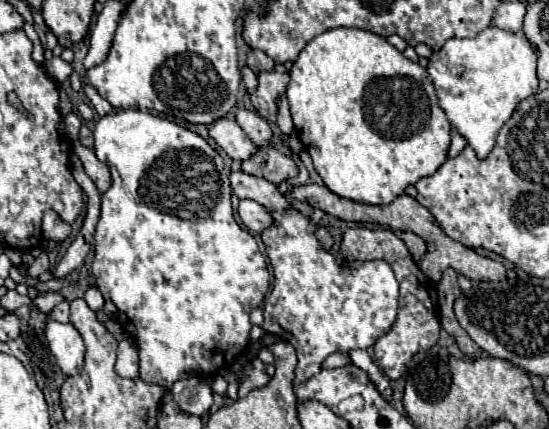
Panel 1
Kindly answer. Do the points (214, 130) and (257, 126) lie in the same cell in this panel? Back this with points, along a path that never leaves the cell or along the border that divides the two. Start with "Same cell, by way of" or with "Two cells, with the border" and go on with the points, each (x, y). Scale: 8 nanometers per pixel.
Two cells, with the border (233, 116), (238, 126), (242, 128), (257, 147)

